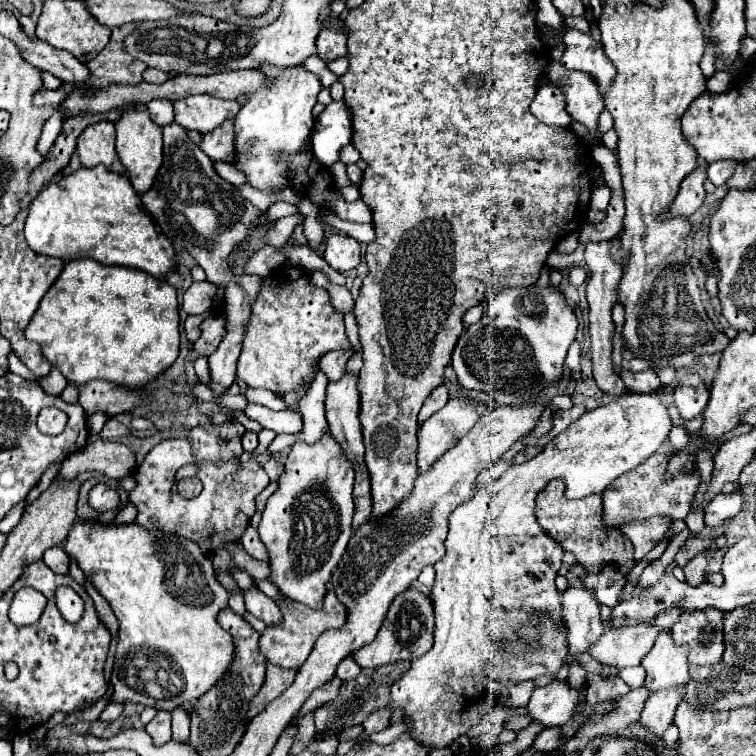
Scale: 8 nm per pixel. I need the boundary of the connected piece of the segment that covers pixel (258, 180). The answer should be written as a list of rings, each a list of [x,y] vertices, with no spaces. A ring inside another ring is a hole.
[[[298,66],[284,68],[278,76],[266,76],[266,86],[260,88],[248,102],[242,106],[234,120],[236,128],[236,168],[248,176],[248,184],[266,192],[278,192],[274,188],[290,186],[288,162],[276,160],[276,152],[298,152],[308,146],[314,116],[312,108],[316,96],[322,90],[322,84],[316,74]]]

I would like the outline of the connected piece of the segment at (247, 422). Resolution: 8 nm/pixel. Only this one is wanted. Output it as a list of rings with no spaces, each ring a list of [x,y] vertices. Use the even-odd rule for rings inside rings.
[[[235,411],[232,412],[231,415],[235,420],[243,424],[247,430],[259,433],[263,429],[263,427],[258,422],[250,420],[248,417],[244,415],[243,412]]]

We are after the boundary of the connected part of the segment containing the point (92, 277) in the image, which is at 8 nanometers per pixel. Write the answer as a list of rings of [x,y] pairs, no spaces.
[[[92,258],[70,260],[44,294],[24,334],[42,346],[48,362],[72,384],[102,378],[144,388],[178,358],[176,288],[136,268],[104,266]]]

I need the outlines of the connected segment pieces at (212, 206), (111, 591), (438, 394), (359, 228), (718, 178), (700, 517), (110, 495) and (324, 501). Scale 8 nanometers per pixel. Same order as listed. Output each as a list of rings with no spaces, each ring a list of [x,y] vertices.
[[[172,122],[170,126],[164,126],[164,162],[158,170],[154,186],[148,192],[140,194],[140,198],[152,218],[154,218],[154,212],[176,212],[176,214],[170,214],[168,220],[156,222],[162,234],[170,238],[174,246],[182,246],[184,250],[190,252],[190,256],[204,268],[208,282],[226,288],[224,310],[228,318],[228,334],[220,342],[218,350],[208,358],[210,390],[214,392],[214,396],[222,396],[234,384],[236,362],[238,362],[242,338],[244,338],[244,324],[248,322],[250,306],[258,294],[258,286],[261,286],[262,281],[260,276],[232,274],[226,258],[230,250],[234,250],[236,244],[246,240],[250,230],[254,230],[254,226],[262,222],[262,216],[266,218],[268,224],[272,224],[282,216],[296,214],[298,208],[294,204],[274,202],[268,208],[268,212],[262,214],[262,210],[258,210],[250,200],[246,200],[236,186],[228,184],[216,174],[210,158],[206,158],[206,154],[202,154],[202,150],[198,150],[198,146],[190,142],[190,138],[186,136],[186,128],[178,126],[176,122]]]
[[[90,520],[90,522],[76,522],[68,530],[64,548],[66,548],[68,558],[72,558],[80,566],[84,576],[88,580],[92,580],[92,586],[106,598],[106,602],[110,604],[112,612],[118,618],[118,626],[120,626],[118,642],[122,642],[122,644],[116,646],[116,660],[114,660],[114,670],[112,670],[112,678],[110,678],[110,684],[114,686],[112,702],[138,702],[144,706],[152,706],[156,710],[170,712],[170,710],[174,710],[174,706],[182,706],[182,704],[188,704],[188,702],[194,702],[196,698],[200,698],[230,668],[234,644],[232,644],[230,634],[226,634],[226,630],[222,630],[222,626],[218,626],[218,622],[216,622],[218,610],[222,610],[222,606],[228,606],[228,590],[222,584],[218,584],[218,580],[214,578],[212,560],[200,550],[200,546],[196,542],[176,536],[176,534],[164,534],[162,530],[146,530],[144,526],[140,526],[136,522],[132,522],[132,524],[100,524],[100,522]]]
[[[443,385],[435,388],[430,396],[425,400],[418,414],[418,425],[420,426],[432,414],[440,410],[440,408],[446,404],[448,399],[448,389],[444,389]]]
[[[319,213],[319,216],[324,217],[325,223],[334,227],[339,232],[345,233],[353,237],[358,242],[372,242],[375,240],[375,230],[373,223],[354,223],[350,221],[344,221],[334,215],[326,215]]]
[[[718,160],[718,162],[714,162],[714,164],[708,166],[708,180],[710,180],[714,186],[722,186],[722,184],[726,184],[726,180],[734,174],[736,166],[738,166],[738,164],[732,162],[732,160]]]
[[[690,510],[690,514],[686,516],[686,526],[692,534],[698,534],[700,530],[704,530],[704,510]]]
[[[96,484],[94,490],[96,490],[96,494],[90,494],[90,506],[94,506],[98,512],[118,508],[120,496],[118,496],[118,492],[114,488],[110,488],[106,484]]]
[[[328,432],[316,444],[296,442],[286,458],[278,490],[268,498],[258,526],[270,552],[270,580],[280,592],[310,608],[322,606],[330,574],[352,534],[354,468]]]

